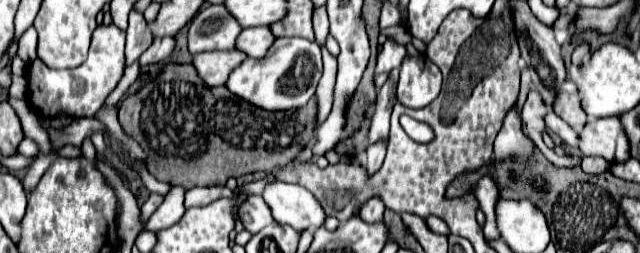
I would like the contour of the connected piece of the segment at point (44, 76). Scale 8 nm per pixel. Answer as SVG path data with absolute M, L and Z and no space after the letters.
M100 24L92 36L92 46L90 46L90 52L88 52L88 60L84 64L80 64L76 70L50 70L48 66L44 66L38 58L28 66L28 102L32 98L32 104L36 104L36 110L48 118L56 118L60 112L66 112L74 118L92 118L98 108L104 104L104 100L108 98L108 94L116 88L116 84L120 82L122 74L124 74L124 38L126 34L116 28L114 24Z

